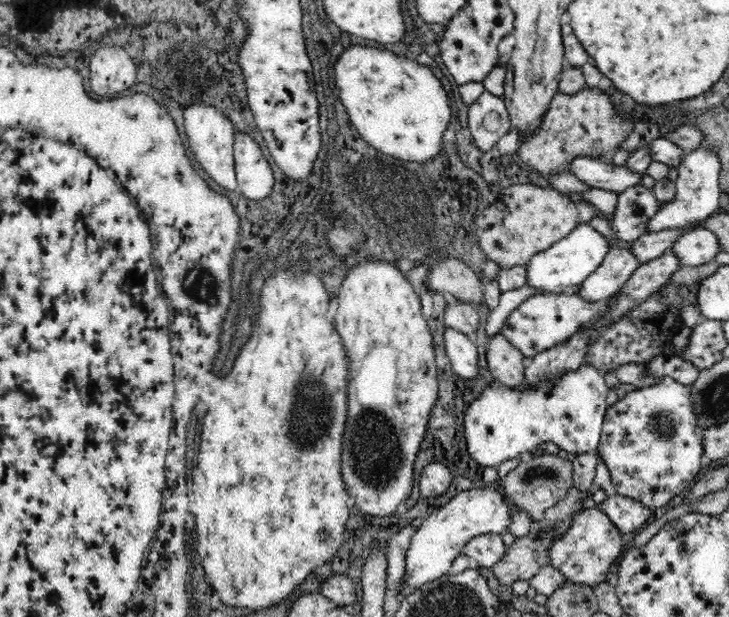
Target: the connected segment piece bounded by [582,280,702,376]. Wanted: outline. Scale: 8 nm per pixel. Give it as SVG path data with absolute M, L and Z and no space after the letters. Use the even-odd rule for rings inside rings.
M698 280L698 282L690 284L690 286L682 286L678 282L670 282L668 286L662 286L658 290L658 294L652 294L644 304L640 304L638 310L630 312L618 324L610 326L604 332L604 336L588 348L582 366L594 366L604 376L608 372L614 372L616 374L616 370L620 366L624 366L624 364L638 366L638 368L648 366L656 356L662 356L664 346L668 342L672 342L674 334L684 324L682 318L680 318L682 308L688 302L698 306L698 290L700 290L700 284L702 284L702 280Z

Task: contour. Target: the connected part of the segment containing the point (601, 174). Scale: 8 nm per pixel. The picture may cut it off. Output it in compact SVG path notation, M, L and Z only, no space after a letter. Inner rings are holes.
M578 156L572 164L572 174L578 176L578 180L586 182L590 188L602 188L606 192L622 194L626 188L640 184L644 174L632 172L626 166L612 166L600 162L600 158L592 156Z

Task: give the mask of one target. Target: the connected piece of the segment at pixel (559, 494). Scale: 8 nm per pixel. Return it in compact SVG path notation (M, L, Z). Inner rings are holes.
M542 454L536 458L534 456L524 458L514 470L508 472L500 490L514 510L528 512L528 516L536 522L536 520L542 520L544 512L556 506L572 486L574 486L574 464L568 458L562 460L554 454Z

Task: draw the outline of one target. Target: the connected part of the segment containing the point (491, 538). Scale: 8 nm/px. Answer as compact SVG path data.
M480 534L466 544L464 554L474 558L480 568L492 568L506 556L506 550L508 548L504 548L502 534Z

